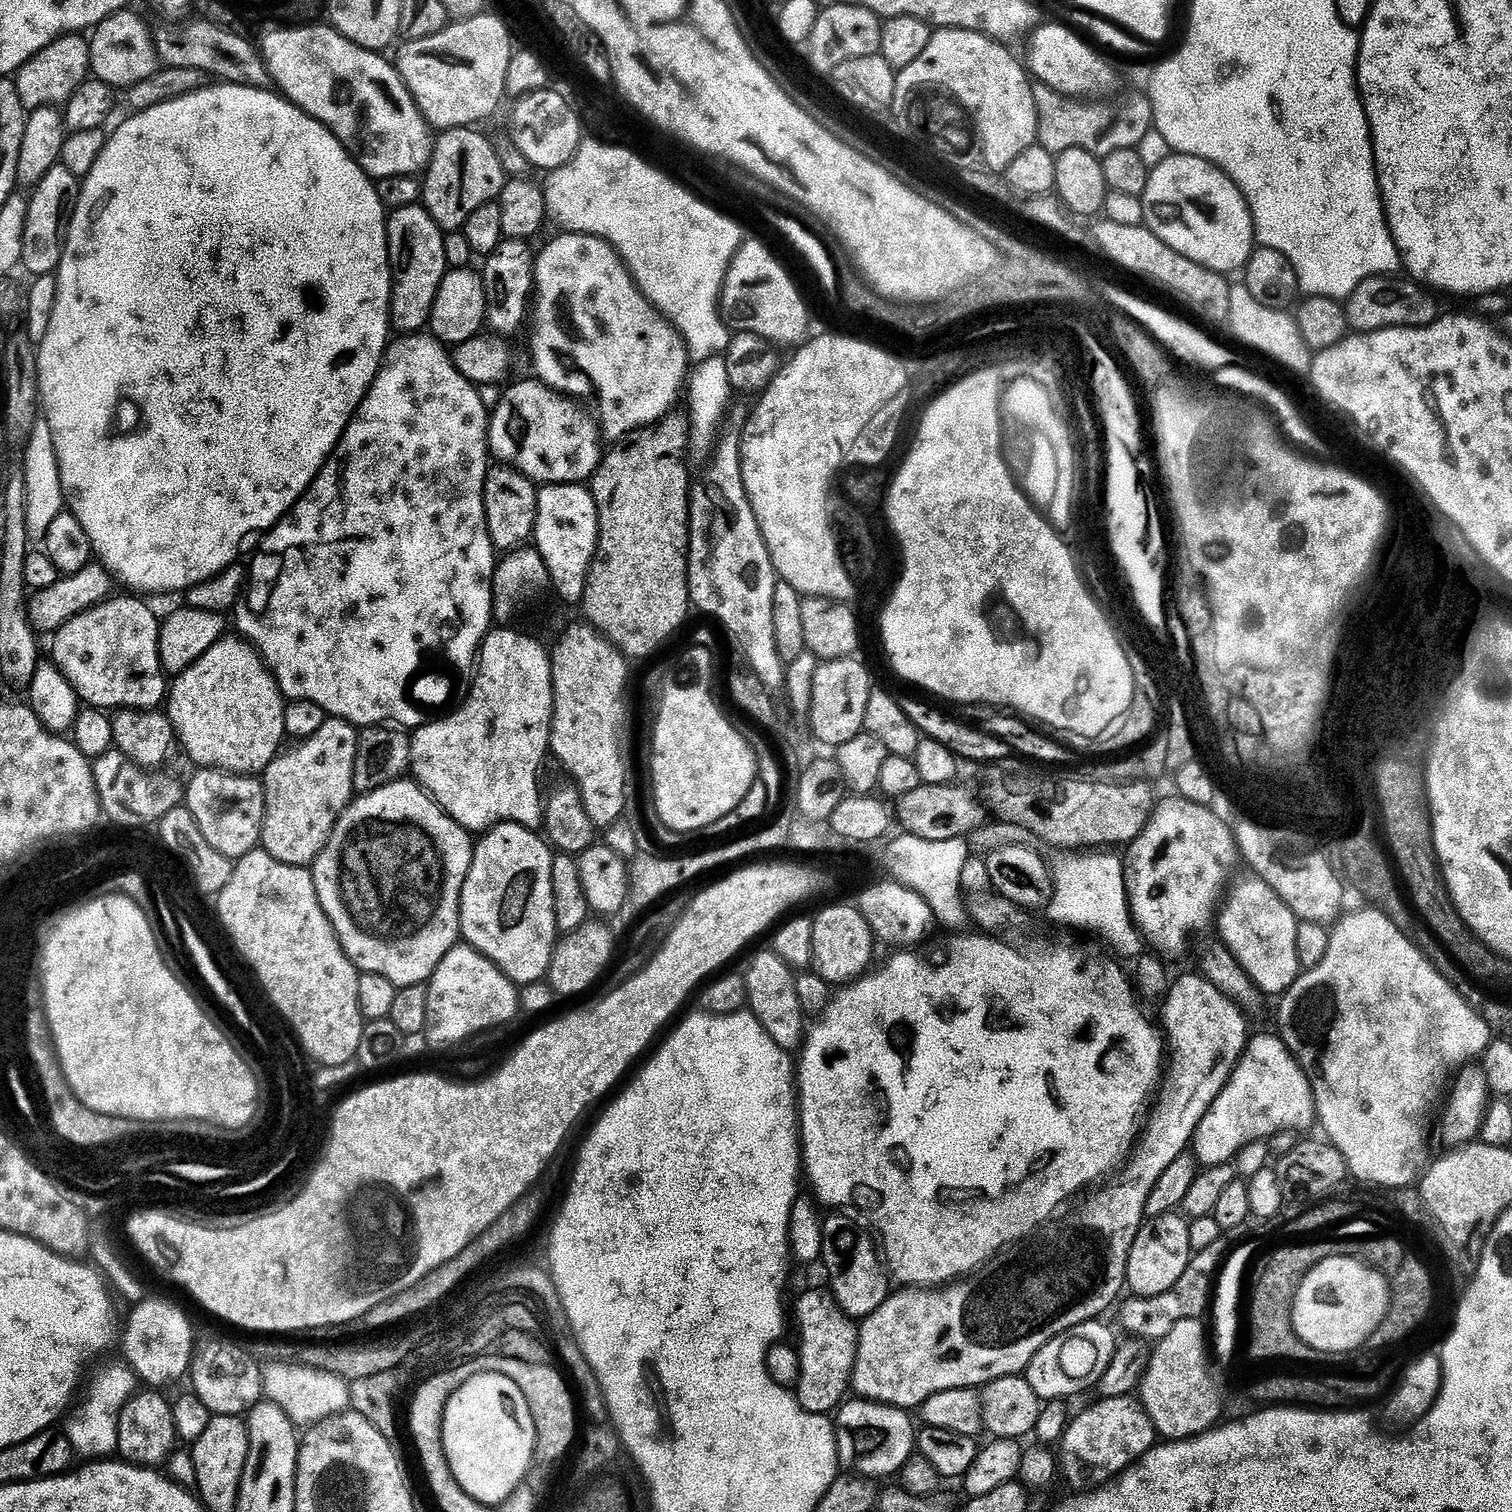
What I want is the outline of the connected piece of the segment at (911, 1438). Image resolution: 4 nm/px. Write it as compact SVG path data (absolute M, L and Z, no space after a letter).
M848 1398L836 1409L836 1445L840 1467L845 1473L868 1482L895 1477L900 1467L916 1452L917 1425L903 1408L875 1404L873 1400Z

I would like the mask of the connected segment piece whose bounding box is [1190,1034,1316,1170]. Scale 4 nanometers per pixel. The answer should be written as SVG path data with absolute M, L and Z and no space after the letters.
M1279 1035L1256 1036L1249 1039L1246 1050L1238 1062L1238 1066L1232 1072L1231 1078L1226 1082L1222 1094L1214 1098L1210 1110L1202 1118L1202 1122L1196 1128L1196 1134L1190 1145L1191 1155L1196 1155L1195 1163L1201 1169L1216 1168L1222 1164L1232 1164L1237 1159L1241 1150L1248 1143L1255 1140L1271 1138L1275 1132L1283 1128L1308 1128L1316 1120L1316 1103L1312 1097L1312 1087L1306 1078L1306 1074L1300 1068L1299 1062L1292 1056L1292 1051L1280 1041Z

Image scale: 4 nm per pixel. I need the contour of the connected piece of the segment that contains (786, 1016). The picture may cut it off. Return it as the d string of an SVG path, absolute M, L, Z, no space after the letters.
M772 948L760 951L743 973L747 987L749 1011L759 1020L770 1038L778 1043L780 1049L787 1052L797 1051L802 1044L806 1023L806 1014L796 994L795 973L780 955Z

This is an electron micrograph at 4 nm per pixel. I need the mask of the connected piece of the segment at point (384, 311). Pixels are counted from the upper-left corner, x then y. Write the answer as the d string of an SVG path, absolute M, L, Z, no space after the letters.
M216 82L216 83L213 83L213 85L214 85L214 86L213 86L213 88L208 88L208 86L201 86L201 87L199 87L199 88L197 88L197 89L196 89L196 91L194 91L194 92L190 92L190 93L187 93L187 94L186 94L186 95L185 95L185 96L182 96L182 97L178 97L178 98L174 98L174 99L173 99L173 100L170 100L170 101L166 101L166 102L162 102L162 103L161 103L161 104L160 104L160 105L156 105L156 106L154 106L154 107L153 107L153 108L152 108L152 109L146 109L146 111L144 111L144 112L137 112L137 113L135 113L135 114L132 114L132 115L129 115L129 116L128 116L128 117L127 117L127 118L128 118L128 119L129 119L129 120L124 120L124 121L122 121L122 122L121 122L121 124L120 124L120 125L118 125L118 126L117 126L117 128L116 128L116 133L114 133L114 134L113 134L113 133L111 133L111 135L109 135L109 136L108 136L108 141L107 141L107 142L106 142L106 146L105 146L105 147L104 147L104 149L103 149L103 150L102 150L102 154L98 154L98 162L94 162L94 170L90 170L90 174L89 174L89 175L88 175L88 176L85 176L85 177L83 177L83 180L82 180L82 183L81 183L81 186L80 186L80 197L79 197L79 198L78 198L78 202L77 202L77 203L76 203L76 209L75 209L75 210L74 210L74 214L73 214L73 215L72 215L72 221L71 221L71 222L70 222L70 226L69 226L69 227L68 227L68 236L67 236L67 238L65 238L65 239L64 239L64 253L63 253L63 254L62 254L62 262L61 262L61 263L60 263L60 266L59 266L59 269L58 269L58 271L57 271L57 272L56 272L56 273L55 273L55 277L56 277L56 285L57 285L57 286L58 286L58 298L57 298L57 299L56 299L56 301L55 301L55 302L54 302L54 314L53 314L53 315L52 315L52 317L51 317L51 318L50 318L50 330L46 330L46 338L42 338L42 342L41 342L41 343L40 343L40 345L38 345L38 351L37 351L37 354L36 354L36 373L35 373L35 375L34 375L34 381L35 381L35 387L36 387L36 388L37 388L37 389L38 389L38 404L39 404L39 407L40 407L40 408L41 408L41 409L42 409L42 416L43 416L43 419L44 419L44 420L45 420L45 421L46 421L46 423L48 423L48 425L49 425L49 426L50 426L50 434L51 434L51 435L52 435L52 437L53 437L53 438L54 438L54 450L55 450L55 451L56 451L56 457L57 457L57 458L58 458L58 466L59 466L59 467L60 467L60 477L61 477L61 478L62 478L62 490L63 490L63 491L64 491L64 503L65 503L65 505L66 505L66 508L67 508L67 511L70 511L70 512L72 512L72 513L73 513L73 514L74 514L74 518L78 518L78 522L82 522L82 530L86 530L86 534L87 534L87 535L88 535L88 537L89 537L89 538L90 538L90 542L91 542L91 543L92 543L92 550L93 550L93 553L94 553L94 556L95 556L95 559L96 559L96 560L97 560L97 561L99 561L99 563L101 563L101 564L103 564L103 565L104 565L104 567L105 567L105 568L107 568L107 569L108 569L108 571L109 571L109 572L111 572L111 573L112 573L112 575L113 575L113 577L115 577L115 579L116 579L116 580L117 580L117 581L119 581L119 583L120 583L120 580L121 580L121 582L122 582L122 583L124 583L124 584L129 584L129 586L130 586L130 587L132 587L132 588L129 588L129 589L131 589L131 591L132 591L132 592L133 592L133 593L136 593L136 594L148 594L148 593L144 593L144 592L180 592L180 591L181 591L181 592L180 592L180 593L183 593L183 592L184 592L184 591L185 591L185 590L187 590L187 589L190 589L190 588L193 588L193 587L194 587L194 585L196 585L196 584L201 584L201 583L202 583L202 582L206 582L206 581L207 581L207 580L209 580L209 579L210 579L210 578L211 578L211 577L212 577L212 576L217 576L217 575L218 575L218 574L219 574L219 572L222 572L222 571L224 571L224 569L226 569L226 568L230 568L230 567L233 567L233 565L235 565L235 564L236 564L236 563L237 563L237 560L236 560L236 555L238 555L238 554L239 554L239 552L240 552L240 543L242 543L242 542L243 542L243 540L244 540L244 539L246 539L246 538L247 538L247 536L252 536L252 535L254 535L254 534L255 534L255 532L260 532L260 533L259 533L259 534L264 534L264 533L267 533L267 531L268 531L268 529L270 529L270 528L272 528L272 527L273 527L273 526L274 526L274 525L275 525L275 524L276 524L276 523L278 523L278 522L279 522L279 520L280 520L280 519L282 519L282 517L284 517L284 516L287 516L287 514L288 514L288 511L289 511L289 510L291 510L291 508L293 508L293 507L294 507L294 505L296 505L296 504L297 504L297 503L298 503L298 501L300 501L300 497L301 497L301 496L303 496L303 495L304 495L304 492L305 492L305 490L307 490L307 489L308 489L308 487L310 487L310 485L311 485L311 484L313 484L313 483L314 483L314 482L315 482L315 480L316 480L316 475L318 475L318 474L319 474L319 472L320 472L320 471L322 471L322 469L323 469L323 468L324 468L324 463L326 463L326 462L327 462L327 461L328 461L328 457L329 457L329 456L331 456L331 454L332 454L332 451L333 451L333 450L334 450L334 449L335 449L335 448L336 448L336 444L337 444L337 442L338 442L338 441L340 441L340 439L341 439L341 438L342 438L342 434L343 434L343 433L344 433L344 431L345 431L345 430L346 430L346 426L347 426L347 425L348 425L348 423L349 423L349 422L350 422L350 421L351 421L351 420L352 420L352 415L353 415L353 414L354 414L354 413L355 413L355 412L356 412L356 411L357 411L357 410L358 410L358 406L359 406L359 405L360 405L360 403L361 403L361 402L363 402L363 401L364 401L364 399L365 399L365 398L366 398L366 394L367 394L367 393L368 393L368 391L369 391L369 390L370 390L370 386L371 386L371 385L372 385L372 383L373 383L373 382L374 382L374 378L375 378L375 377L376 377L376 375L377 375L377 374L378 374L378 373L380 373L380 367L381 367L381 366L383 366L383 365L384 365L384 355L385 355L385 353L386 353L386 352L387 352L387 350L388 350L388 346L389 346L389 343L390 343L390 335L389 335L389 336L388 336L388 332L389 332L389 333L391 333L391 332L392 332L392 331L393 331L393 326L392 326L392 278L393 278L393 275L394 275L394 269L393 269L393 267L392 267L392 259L391 259L391 258L390 258L390 254L389 254L389 253L388 253L388 217L389 217L389 213L388 213L388 212L387 212L387 211L386 211L386 205L385 205L385 202L384 202L384 198L383 198L383 196L381 196L381 194L380 194L380 190L379 190L379 187L378 187L378 184L377 184L377 181L376 181L376 180L375 180L375 179L373 179L373 177L371 177L371 176L369 176L369 175L368 175L368 173L367 173L367 172L365 172L365 171L364 171L364 167L362 167L362 165L361 165L361 164L360 164L360 163L359 163L359 162L357 162L357 160L356 160L356 158L355 158L355 156L353 156L353 155L352 155L352 153L351 153L351 152L349 152L349 151L348 151L348 149L347 149L347 148L345 148L345 147L344 147L344 143L342 143L342 141L341 141L341 140L340 140L340 139L338 139L338 137L336 137L336 135L335 135L335 133L333 133L333 132L332 132L332 131L331 131L331 129L329 129L329 128L327 128L327 127L326 127L326 125L324 125L324 124L323 124L323 123L322 123L322 122L320 122L320 121L318 121L318 120L316 120L316 119L315 119L315 117L313 117L313 116L310 116L310 115L308 115L308 113L306 113L306 112L304 112L304 111L303 111L303 109L301 109L301 108L299 108L299 106L297 106L297 104L294 104L294 103L292 103L292 101L290 101L290 100L285 100L285 99L284 99L284 97L283 97L283 95L280 95L280 94L277 94L277 93L276 93L276 92L275 92L275 91L272 91L272 90L265 90L265 89L263 89L263 88L250 88L250 87L248 87L248 85L246 85L246 84L229 84L229 83L227 83L227 82Z

